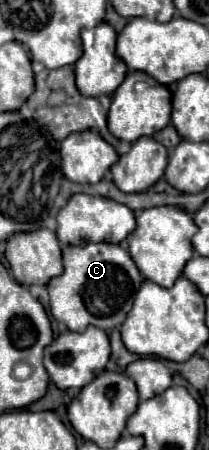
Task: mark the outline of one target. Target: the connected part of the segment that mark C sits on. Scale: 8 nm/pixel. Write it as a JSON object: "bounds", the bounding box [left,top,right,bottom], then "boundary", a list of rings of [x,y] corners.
{"bounds":[48,244,142,332],"boundary":[[[118,244],[64,246],[64,272],[48,282],[50,312],[70,330],[80,332],[86,326],[112,330],[120,326],[132,308],[134,294],[140,290],[142,274],[132,262],[128,250]]]}

